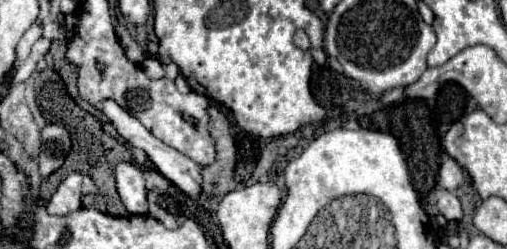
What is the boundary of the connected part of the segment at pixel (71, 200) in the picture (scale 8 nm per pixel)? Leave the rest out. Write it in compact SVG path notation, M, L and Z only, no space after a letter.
M70 174L58 188L58 192L52 196L48 202L46 210L54 216L66 216L74 210L78 210L80 204L80 184L82 184L82 174Z

